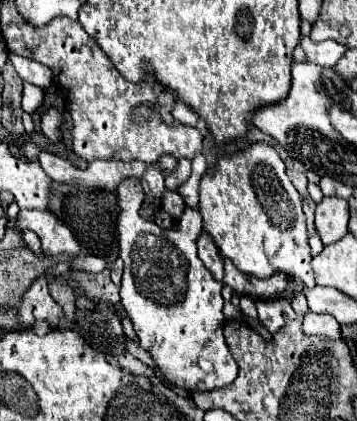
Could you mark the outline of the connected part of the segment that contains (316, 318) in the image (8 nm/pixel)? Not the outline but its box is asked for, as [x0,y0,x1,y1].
[302,311,340,339]

